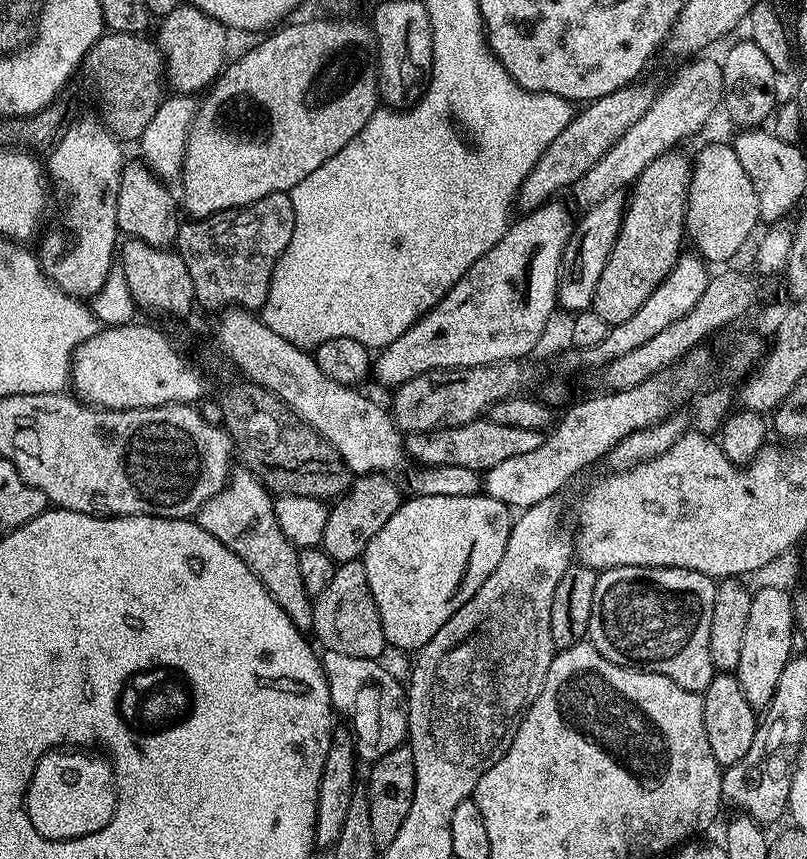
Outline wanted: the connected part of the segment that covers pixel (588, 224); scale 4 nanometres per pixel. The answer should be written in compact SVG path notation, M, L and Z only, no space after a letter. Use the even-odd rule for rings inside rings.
M623 191L615 192L606 198L602 198L602 202L598 202L593 208L587 209L587 211L581 215L584 216L581 220L579 217L579 219L575 221L572 236L568 240L568 245L562 258L560 281L558 282L558 290L556 291L556 299L559 307L561 309L565 308L568 314L575 314L591 309L594 290L598 290L598 278L602 278L602 270L606 267L606 258L610 258L610 250L618 238L618 230L624 221L625 207L625 193Z

